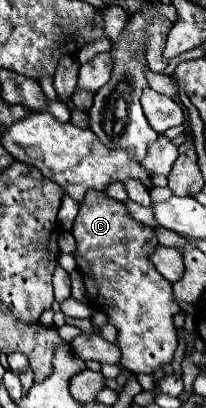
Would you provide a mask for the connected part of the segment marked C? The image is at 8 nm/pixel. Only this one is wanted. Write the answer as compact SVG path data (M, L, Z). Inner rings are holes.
M90 190L90 192L86 192L86 198L80 204L80 212L76 216L72 236L76 238L74 258L78 264L78 272L84 278L86 294L94 302L96 310L106 312L108 322L112 326L116 326L116 330L120 332L118 342L116 342L116 346L122 350L120 364L134 374L152 374L156 368L172 362L179 341L172 318L174 318L174 314L182 312L182 308L178 306L178 302L172 296L172 284L152 266L150 254L158 246L154 230L148 228L146 224L136 222L130 216L126 204L106 196L104 192Z

